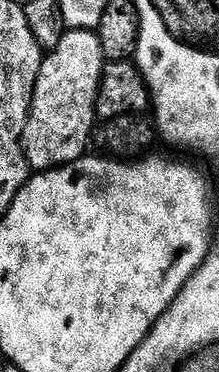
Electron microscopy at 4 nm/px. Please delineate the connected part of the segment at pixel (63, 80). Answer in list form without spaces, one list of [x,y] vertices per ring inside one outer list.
[[[70,29],[62,32],[57,46],[44,54],[41,74],[33,92],[33,110],[29,113],[29,122],[25,128],[23,144],[29,168],[33,171],[48,171],[61,165],[70,165],[90,152],[89,140],[94,140],[99,125],[99,98],[101,81],[105,75],[107,58],[96,32],[87,29]]]

